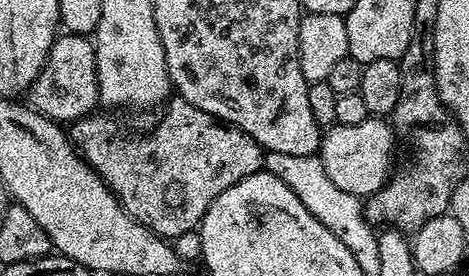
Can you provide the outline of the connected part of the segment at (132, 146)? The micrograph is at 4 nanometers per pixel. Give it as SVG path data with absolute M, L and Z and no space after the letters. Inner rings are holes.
M172 97L167 100L164 109L164 116L145 139L127 135L110 116L101 113L85 115L71 124L70 139L93 171L97 171L105 185L116 194L130 217L137 219L143 227L149 227L160 238L175 241L182 233L199 228L206 209L210 209L213 201L226 193L230 185L261 170L265 166L266 152L245 131L239 131L210 113L190 105L190 101Z

